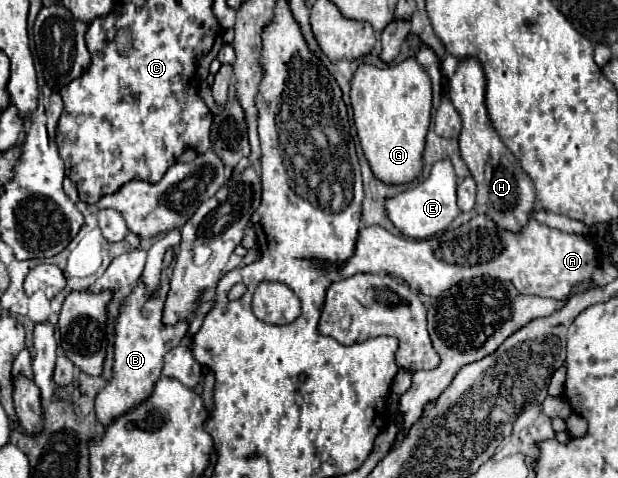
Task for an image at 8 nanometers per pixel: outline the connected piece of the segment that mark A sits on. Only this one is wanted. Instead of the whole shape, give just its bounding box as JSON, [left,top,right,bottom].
[336,214,600,300]

